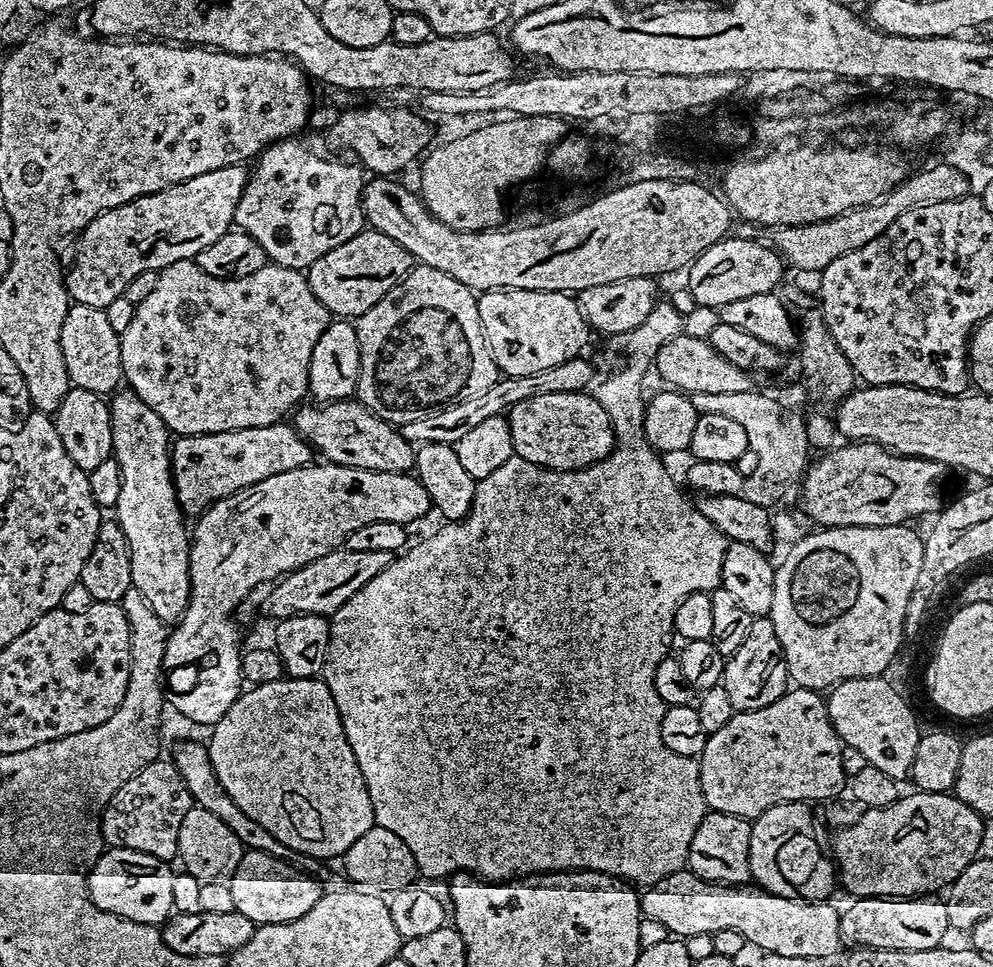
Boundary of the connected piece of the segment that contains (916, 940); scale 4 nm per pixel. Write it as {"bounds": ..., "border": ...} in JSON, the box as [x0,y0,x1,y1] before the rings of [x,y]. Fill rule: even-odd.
{"bounds":[840,894,950,950],"border":[[[932,894],[899,898],[861,896],[851,902],[853,904],[848,909],[840,912],[840,931],[847,941],[853,940],[851,943],[856,946],[885,948],[886,950],[930,950],[941,947],[945,943],[944,935],[949,935],[950,932],[944,901]]]}

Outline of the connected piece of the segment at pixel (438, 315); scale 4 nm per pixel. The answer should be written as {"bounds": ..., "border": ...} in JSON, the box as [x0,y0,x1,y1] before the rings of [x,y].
{"bounds":[355,264,498,426],"border":[[[425,264],[413,267],[400,283],[394,285],[378,303],[370,306],[370,310],[366,310],[366,314],[362,314],[355,321],[355,326],[360,343],[360,377],[356,383],[355,395],[360,403],[366,405],[375,416],[382,418],[387,424],[399,426],[406,422],[414,422],[414,418],[426,418],[426,414],[438,414],[438,410],[446,410],[446,406],[466,402],[466,398],[475,398],[478,394],[490,390],[490,386],[494,386],[494,382],[498,378],[498,369],[488,349],[488,343],[484,340],[484,331],[478,318],[477,293],[462,286],[462,282],[458,282],[458,278],[450,278],[450,274],[442,274],[442,270],[434,270]]]}

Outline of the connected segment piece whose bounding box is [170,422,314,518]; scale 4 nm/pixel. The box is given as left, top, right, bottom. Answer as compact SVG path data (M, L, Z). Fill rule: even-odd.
M288 422L271 424L270 426L254 426L250 430L230 430L215 432L201 436L181 436L171 445L172 480L176 483L176 497L181 509L188 518L199 517L212 504L241 492L244 488L254 486L266 478L274 478L274 474L286 474L286 470L298 470L305 464L313 463L314 449L301 436L299 430Z

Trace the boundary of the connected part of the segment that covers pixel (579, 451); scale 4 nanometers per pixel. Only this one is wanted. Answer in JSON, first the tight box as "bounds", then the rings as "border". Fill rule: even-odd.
{"bounds":[506,391,616,472],"border":[[[587,391],[563,392],[562,394],[538,394],[534,398],[526,398],[522,402],[518,402],[513,408],[508,409],[506,419],[510,426],[510,434],[512,435],[513,453],[523,458],[526,462],[534,462],[538,466],[553,468],[559,472],[577,472],[579,468],[597,464],[599,460],[604,460],[611,454],[612,448],[616,444],[616,436],[612,433],[612,423],[606,414],[604,406],[596,401],[595,395],[589,394]]]}

